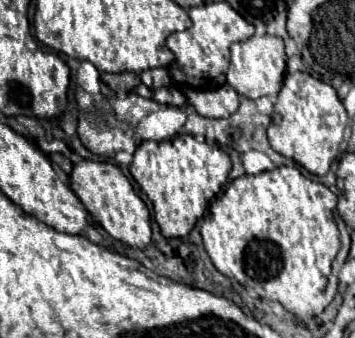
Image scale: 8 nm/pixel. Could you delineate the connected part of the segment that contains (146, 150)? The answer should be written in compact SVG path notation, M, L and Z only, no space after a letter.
M181 133L169 141L143 141L143 145L135 149L129 171L143 189L143 193L151 199L161 235L185 237L195 227L197 219L205 213L209 201L227 183L231 159L219 147L201 143L193 135Z

